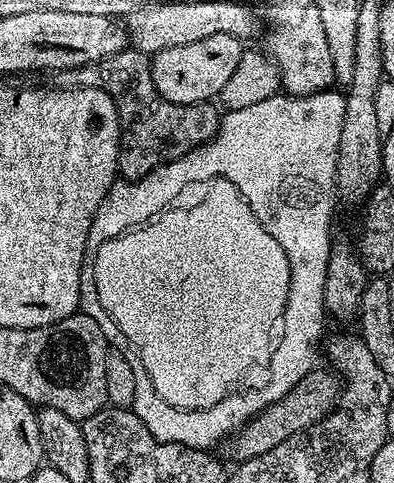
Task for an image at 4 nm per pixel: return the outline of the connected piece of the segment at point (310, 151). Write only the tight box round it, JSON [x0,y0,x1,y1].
[85,87,345,393]

